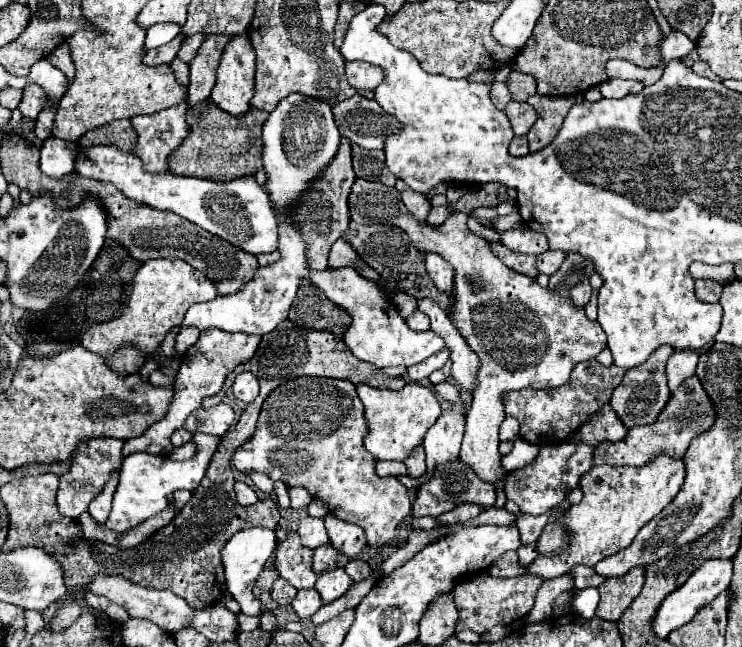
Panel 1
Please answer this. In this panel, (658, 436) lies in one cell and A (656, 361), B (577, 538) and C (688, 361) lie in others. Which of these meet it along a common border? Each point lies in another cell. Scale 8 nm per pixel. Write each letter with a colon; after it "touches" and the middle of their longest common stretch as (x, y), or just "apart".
A: touches (656, 416)
B: touches (639, 466)
C: touches (683, 381)

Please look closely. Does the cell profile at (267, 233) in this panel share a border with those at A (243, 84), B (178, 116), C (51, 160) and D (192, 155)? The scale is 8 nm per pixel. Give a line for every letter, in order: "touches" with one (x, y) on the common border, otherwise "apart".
A: apart
B: touches (147, 169)
C: touches (76, 158)
D: touches (210, 179)

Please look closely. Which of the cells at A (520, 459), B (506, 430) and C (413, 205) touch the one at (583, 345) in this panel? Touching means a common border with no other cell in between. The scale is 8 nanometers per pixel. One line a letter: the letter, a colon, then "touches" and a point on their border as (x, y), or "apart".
A: touches (502, 465)
B: touches (499, 427)
C: touches (405, 205)

